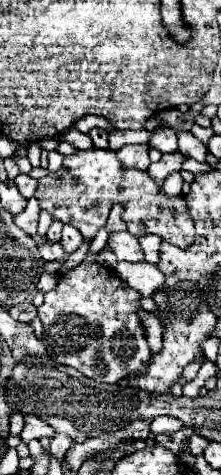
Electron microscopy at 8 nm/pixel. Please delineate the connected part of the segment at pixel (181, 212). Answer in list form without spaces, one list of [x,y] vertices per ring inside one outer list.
[[[95,147],[89,151],[77,151],[73,155],[67,155],[59,171],[39,179],[35,197],[39,199],[41,209],[47,209],[53,219],[75,225],[87,241],[91,241],[105,225],[113,203],[125,205],[123,219],[129,225],[129,233],[135,237],[155,233],[165,241],[171,241],[173,245],[185,249],[187,245],[191,245],[195,235],[195,227],[187,213],[183,197],[165,197],[161,193],[161,187],[155,185],[145,171],[125,169],[115,157],[115,151],[109,149]]]

